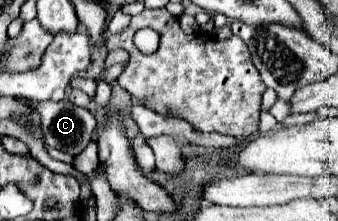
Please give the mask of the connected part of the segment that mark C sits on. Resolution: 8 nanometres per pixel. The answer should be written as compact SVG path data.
M29 101L39 117L45 143L49 147L61 149L71 155L79 155L85 145L93 139L95 117L83 109L73 105L71 101Z

